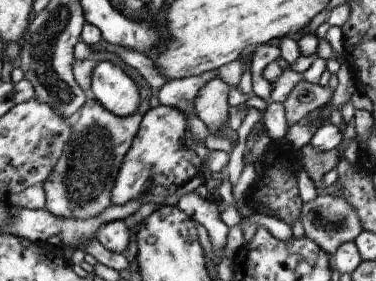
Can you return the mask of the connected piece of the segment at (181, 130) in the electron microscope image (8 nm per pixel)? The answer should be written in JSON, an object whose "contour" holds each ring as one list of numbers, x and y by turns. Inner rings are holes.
{"contour":[[158,105,146,112,115,178,111,190,114,205,128,201,141,201,143,205,156,200,158,206,162,206,180,186,200,174,203,160,194,149,184,148,186,126,189,126,187,116,176,107]]}

